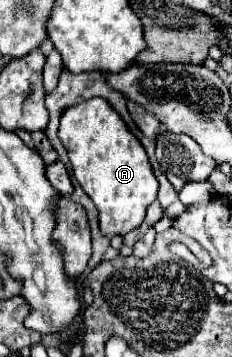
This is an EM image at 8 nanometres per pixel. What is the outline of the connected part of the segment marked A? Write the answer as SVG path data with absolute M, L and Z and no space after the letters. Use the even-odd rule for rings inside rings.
M91 98L67 108L61 118L59 138L67 148L73 176L99 210L101 232L115 236L135 230L143 222L147 206L157 198L159 182L143 144L133 136L115 108L105 98Z

